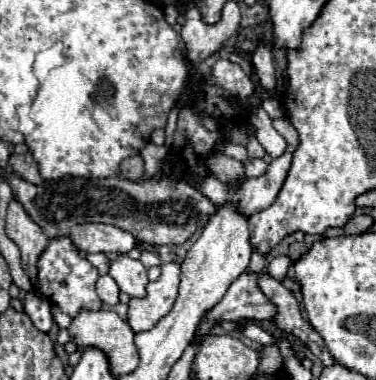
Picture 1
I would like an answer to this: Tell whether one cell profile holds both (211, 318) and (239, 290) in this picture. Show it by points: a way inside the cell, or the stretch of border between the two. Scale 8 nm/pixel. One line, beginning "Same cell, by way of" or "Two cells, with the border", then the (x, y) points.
Same cell, by way of (226, 303)

